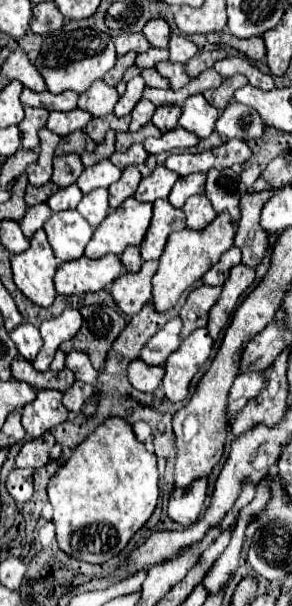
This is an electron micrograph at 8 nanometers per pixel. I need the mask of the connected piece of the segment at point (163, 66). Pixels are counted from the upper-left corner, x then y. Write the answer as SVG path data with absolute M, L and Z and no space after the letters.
M161 61L155 65L155 69L165 77L169 79L171 83L171 89L181 89L183 85L187 85L191 81L191 77L185 73L183 69L183 63L171 63L171 61Z

